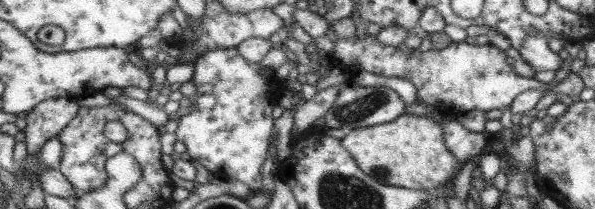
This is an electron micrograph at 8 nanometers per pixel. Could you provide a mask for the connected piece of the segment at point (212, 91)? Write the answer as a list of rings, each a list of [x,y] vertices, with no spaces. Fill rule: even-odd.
[[[235,48],[204,51],[197,58],[194,67],[191,82],[196,86],[198,93],[195,107],[180,116],[178,128],[174,133],[181,156],[198,161],[214,177],[245,183],[252,191],[263,190],[260,168],[268,154],[272,131],[275,130],[272,109],[278,103],[279,95],[287,89],[286,82],[281,82],[274,75],[273,78],[263,77],[260,75],[262,65],[246,61],[244,57],[238,55]]]

